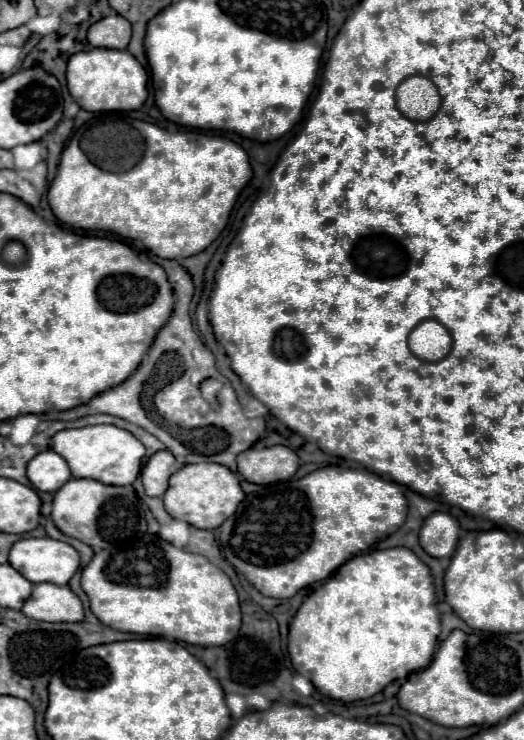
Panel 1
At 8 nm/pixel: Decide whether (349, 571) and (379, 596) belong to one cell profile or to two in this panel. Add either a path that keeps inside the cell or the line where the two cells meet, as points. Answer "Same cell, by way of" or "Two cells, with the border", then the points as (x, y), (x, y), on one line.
Same cell, by way of (361, 578), (367, 589)

